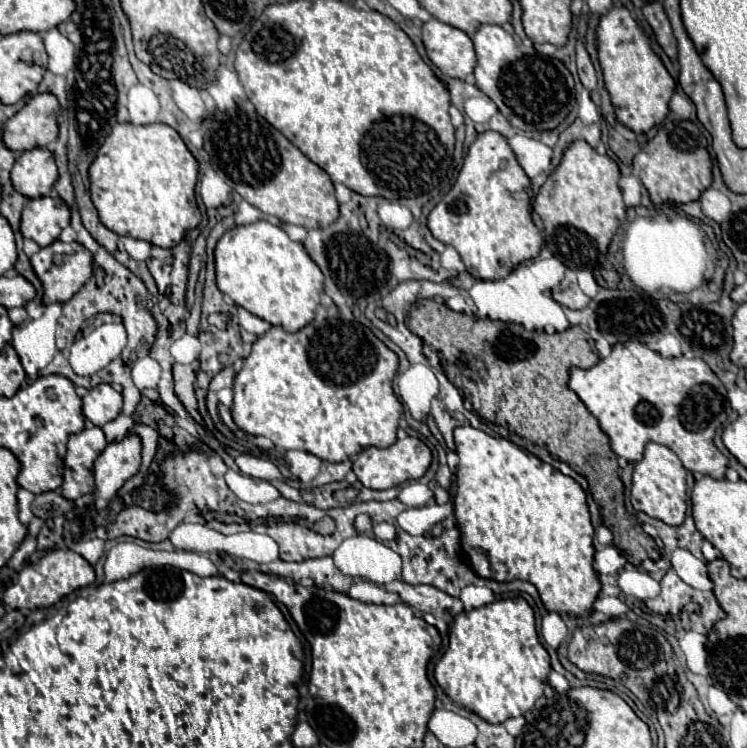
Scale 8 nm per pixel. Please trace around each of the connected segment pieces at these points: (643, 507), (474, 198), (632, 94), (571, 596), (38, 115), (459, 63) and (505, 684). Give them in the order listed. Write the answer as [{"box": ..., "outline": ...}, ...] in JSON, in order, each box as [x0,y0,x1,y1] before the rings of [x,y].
[{"box":[631,443,687,527],"outline":[[[649,443],[645,447],[643,459],[635,465],[633,471],[633,489],[631,489],[631,499],[637,501],[633,503],[635,511],[643,511],[649,517],[655,517],[671,527],[677,527],[685,521],[687,513],[687,485],[685,485],[687,471],[679,457],[665,445]]]},{"box":[431,133,543,279],"outline":[[[501,133],[477,135],[451,193],[431,211],[431,233],[457,249],[475,279],[505,279],[513,267],[539,255],[543,235],[533,223],[529,205],[531,181]]]},{"box":[597,7,675,133],"outline":[[[613,7],[601,17],[597,27],[597,51],[617,119],[629,129],[635,129],[635,133],[647,133],[653,125],[661,123],[669,113],[669,99],[675,93],[675,81],[653,51],[649,37],[627,9]]]},{"box":[455,427,601,617],"outline":[[[473,427],[455,429],[455,445],[459,455],[459,467],[455,475],[455,517],[461,529],[461,545],[467,555],[467,563],[485,579],[495,581],[529,581],[537,587],[547,611],[569,613],[575,617],[589,617],[593,603],[601,591],[599,577],[593,569],[593,525],[587,507],[587,495],[583,487],[531,455],[523,447],[503,439],[491,437],[485,431]]]},{"box":[3,93,61,151],"outline":[[[53,93],[33,95],[3,127],[3,141],[11,151],[51,147],[57,141],[61,105]]]},{"box":[423,19,477,81],"outline":[[[431,19],[423,25],[423,43],[427,57],[443,75],[465,81],[473,73],[477,57],[473,41],[465,31]]]},{"box":[435,597,549,723],"outline":[[[511,597],[493,601],[471,611],[461,611],[454,617],[453,625],[449,629],[449,649],[435,665],[435,679],[445,689],[445,693],[459,705],[475,711],[485,721],[503,723],[509,717],[523,715],[535,705],[535,701],[543,695],[549,671],[549,653],[539,643],[535,613],[531,605],[523,597]]]}]

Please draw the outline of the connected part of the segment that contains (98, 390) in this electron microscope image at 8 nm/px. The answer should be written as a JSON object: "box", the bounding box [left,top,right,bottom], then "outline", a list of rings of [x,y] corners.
{"box":[83,383,123,427],"outline":[[[99,383],[83,397],[83,415],[97,427],[115,419],[121,413],[123,397],[109,383]]]}

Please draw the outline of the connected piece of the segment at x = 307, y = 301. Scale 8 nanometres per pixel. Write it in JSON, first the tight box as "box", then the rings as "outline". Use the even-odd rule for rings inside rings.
{"box":[215,221,323,333],"outline":[[[255,221],[229,229],[217,241],[215,265],[221,293],[267,323],[297,333],[315,319],[323,291],[323,273],[309,257],[303,243],[291,241],[281,227],[269,221]]]}

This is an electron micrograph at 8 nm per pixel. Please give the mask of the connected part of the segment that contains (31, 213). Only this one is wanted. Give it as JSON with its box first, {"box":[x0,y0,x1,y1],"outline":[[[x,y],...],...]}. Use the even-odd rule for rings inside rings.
{"box":[21,197,71,247],"outline":[[[37,197],[31,199],[23,209],[21,233],[41,247],[47,247],[59,237],[69,221],[71,211],[61,197]]]}

